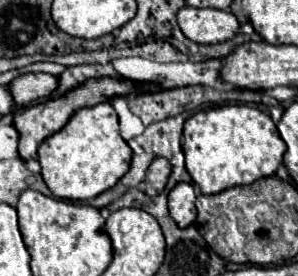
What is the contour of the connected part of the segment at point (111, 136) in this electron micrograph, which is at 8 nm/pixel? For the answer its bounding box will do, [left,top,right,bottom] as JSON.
[37,102,131,202]

